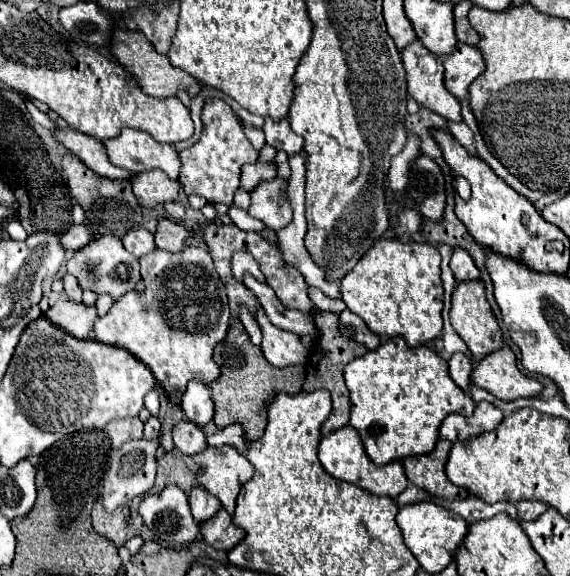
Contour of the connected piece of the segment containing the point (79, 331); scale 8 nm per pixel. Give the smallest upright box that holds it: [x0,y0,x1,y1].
[43,301,97,339]

